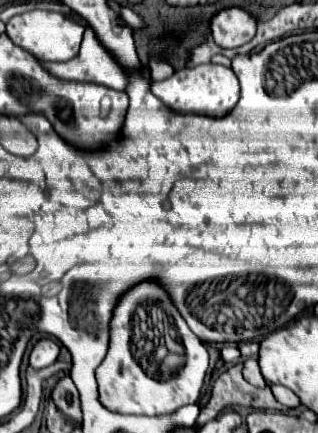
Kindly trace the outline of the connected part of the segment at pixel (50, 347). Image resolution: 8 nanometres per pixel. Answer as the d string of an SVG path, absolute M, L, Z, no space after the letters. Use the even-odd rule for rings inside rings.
M43 338L31 350L29 362L33 368L47 368L57 360L57 356L59 356L59 344L49 340L49 338Z

